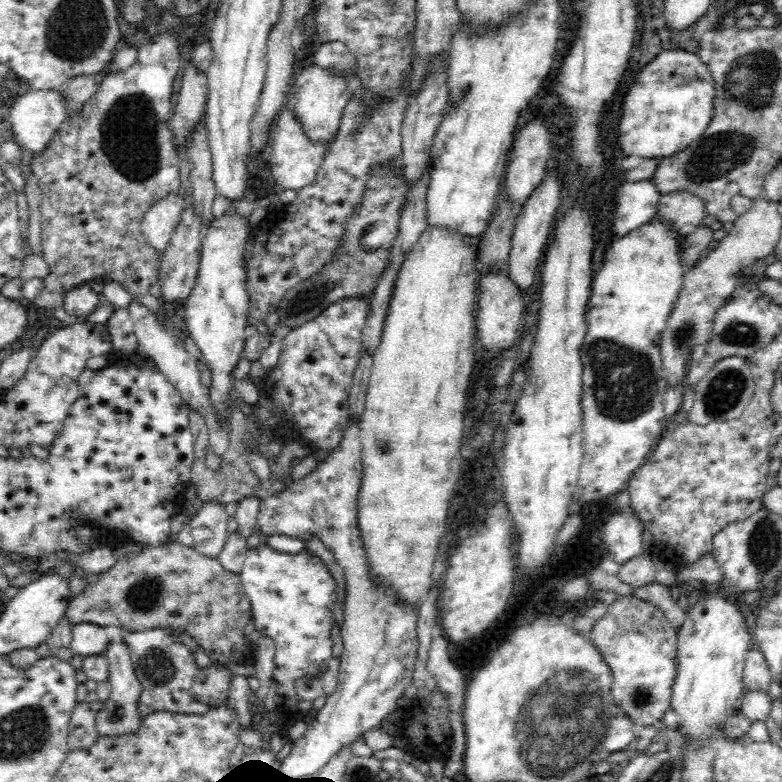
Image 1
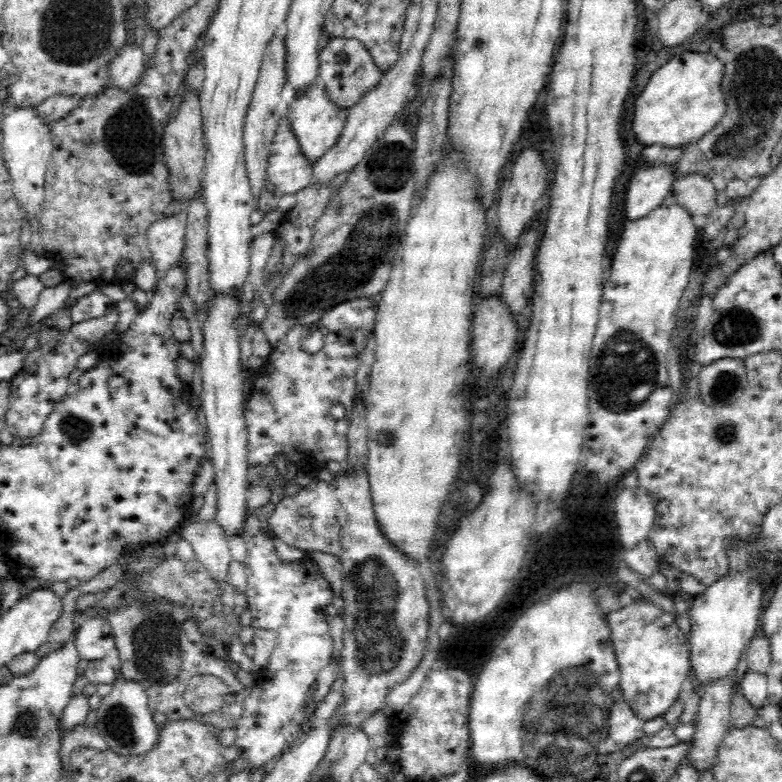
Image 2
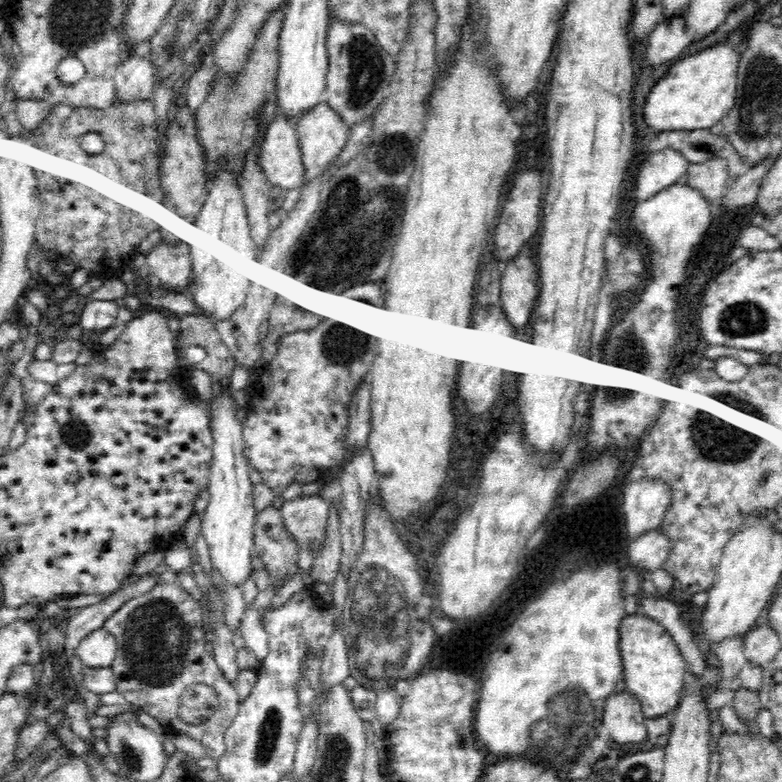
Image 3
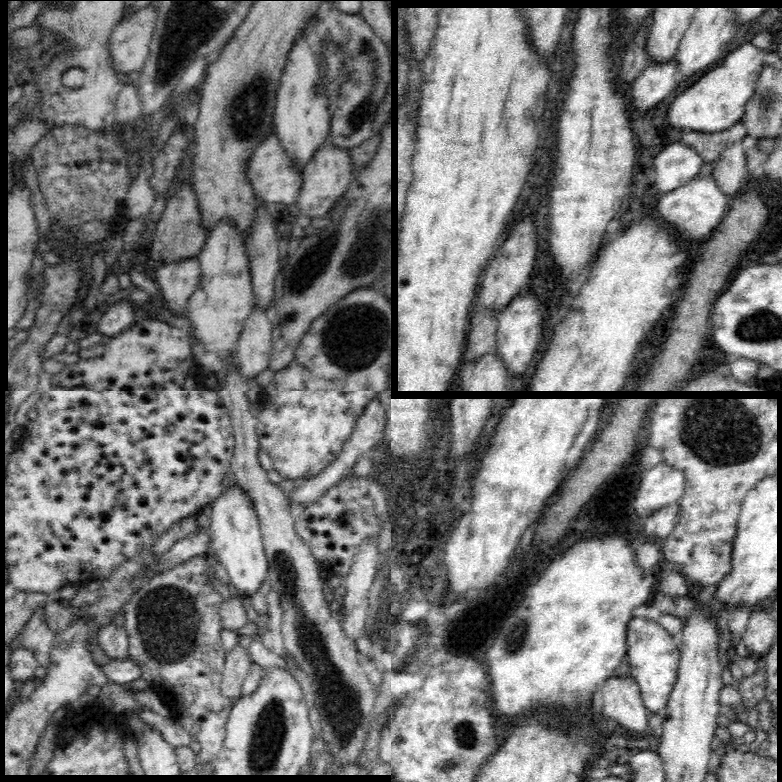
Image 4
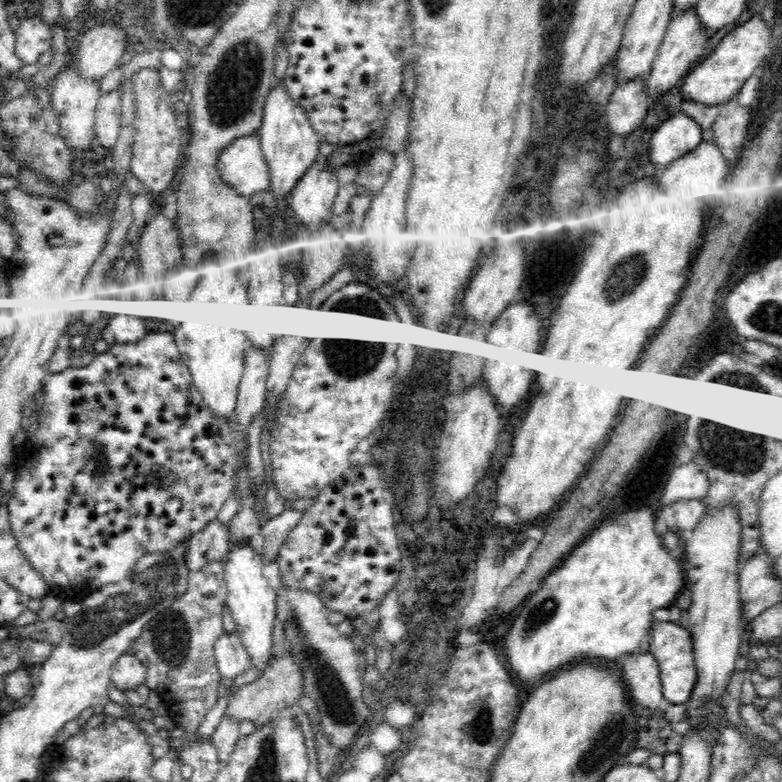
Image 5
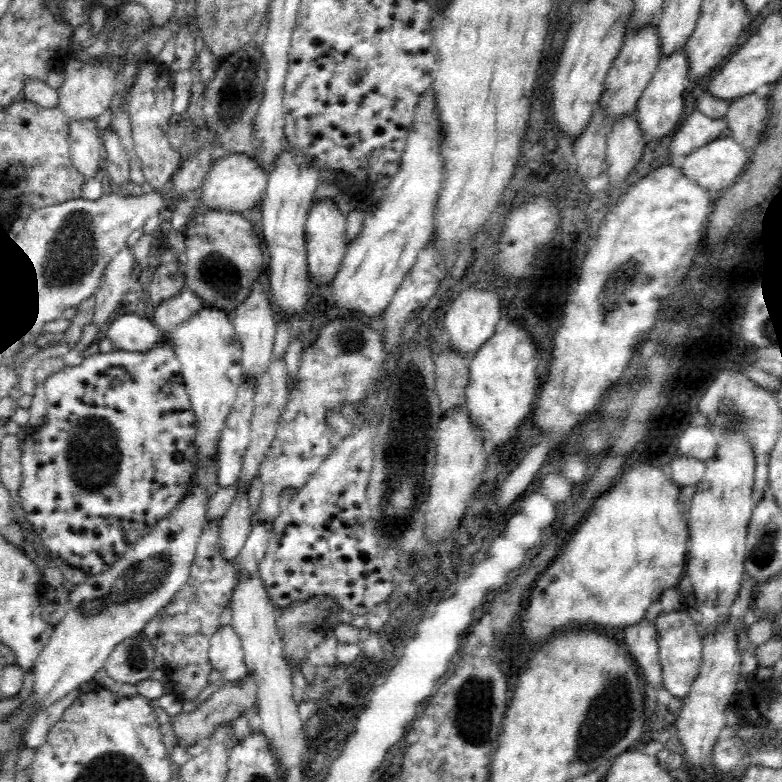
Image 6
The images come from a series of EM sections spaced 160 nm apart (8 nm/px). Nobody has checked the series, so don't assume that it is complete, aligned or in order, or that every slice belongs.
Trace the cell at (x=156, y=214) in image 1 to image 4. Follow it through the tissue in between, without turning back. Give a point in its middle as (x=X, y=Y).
(x=177, y=280)

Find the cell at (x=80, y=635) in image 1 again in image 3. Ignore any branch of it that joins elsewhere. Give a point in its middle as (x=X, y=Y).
(x=97, y=651)

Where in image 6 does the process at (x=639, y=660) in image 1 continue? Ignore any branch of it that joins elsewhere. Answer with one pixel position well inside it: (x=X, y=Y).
(x=680, y=645)

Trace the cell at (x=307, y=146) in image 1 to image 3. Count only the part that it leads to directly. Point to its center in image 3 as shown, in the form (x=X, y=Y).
(x=281, y=160)

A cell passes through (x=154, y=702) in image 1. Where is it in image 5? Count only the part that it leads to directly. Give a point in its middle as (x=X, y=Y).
(x=177, y=648)

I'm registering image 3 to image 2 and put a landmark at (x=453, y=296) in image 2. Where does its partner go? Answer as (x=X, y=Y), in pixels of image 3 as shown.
(x=458, y=281)

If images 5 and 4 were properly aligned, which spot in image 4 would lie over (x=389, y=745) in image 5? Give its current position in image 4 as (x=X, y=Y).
(x=389, y=728)

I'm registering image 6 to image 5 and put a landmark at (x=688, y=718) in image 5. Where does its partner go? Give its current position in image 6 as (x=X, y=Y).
(x=682, y=714)

